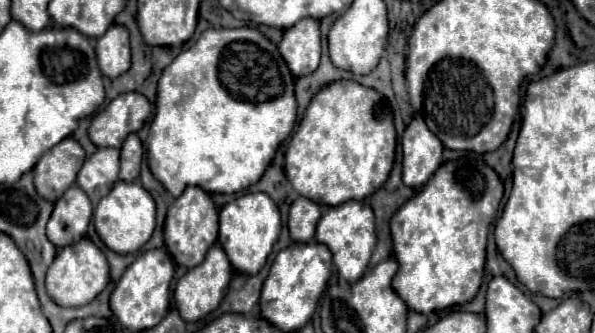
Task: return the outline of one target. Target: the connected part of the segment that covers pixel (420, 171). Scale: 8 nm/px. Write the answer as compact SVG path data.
M414 117L402 135L404 183L420 189L442 163L442 141L426 127L422 117Z

